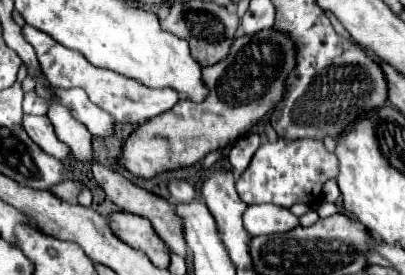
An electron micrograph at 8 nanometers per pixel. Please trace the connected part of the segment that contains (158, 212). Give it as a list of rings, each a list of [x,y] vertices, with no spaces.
[[[92,163],[92,173],[94,173],[96,183],[106,191],[106,195],[108,195],[120,209],[150,219],[154,231],[166,241],[166,245],[168,245],[176,255],[186,257],[186,243],[184,243],[184,235],[182,235],[182,225],[180,225],[180,219],[178,219],[176,213],[174,213],[174,205],[172,205],[172,203],[164,201],[164,199],[158,197],[158,195],[148,193],[146,189],[136,187],[132,181],[128,181],[126,177],[122,177],[118,171],[114,171],[114,169],[110,169],[110,167],[104,167],[102,163]]]

